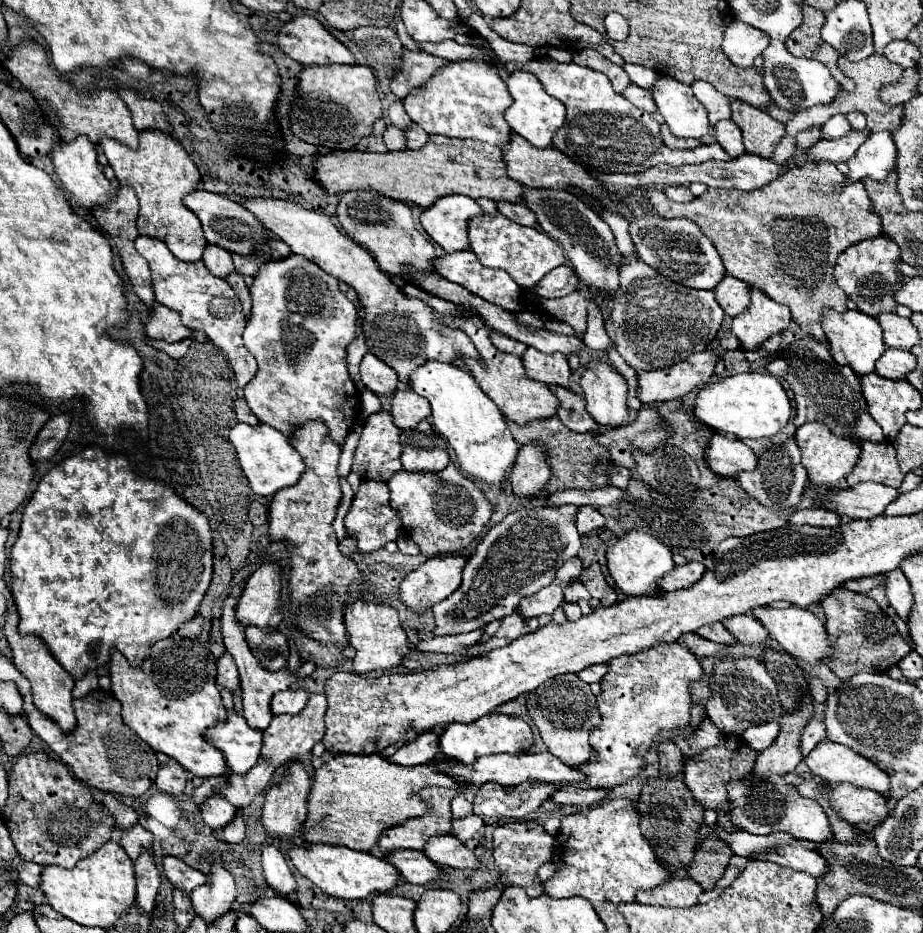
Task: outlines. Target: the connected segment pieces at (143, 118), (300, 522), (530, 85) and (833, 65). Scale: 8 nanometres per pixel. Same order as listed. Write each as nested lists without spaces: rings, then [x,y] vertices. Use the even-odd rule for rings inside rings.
[[[121,88],[119,96],[125,100],[125,104],[127,104],[129,112],[131,112],[131,118],[133,118],[133,126],[137,130],[157,128],[157,130],[169,132],[169,122],[167,122],[167,116],[165,116],[165,112],[163,112],[159,102],[139,98],[129,88]]]
[[[311,420],[311,422],[301,424],[299,428],[295,428],[295,430],[291,432],[291,444],[293,444],[293,448],[301,454],[303,464],[305,464],[305,472],[303,472],[303,476],[299,478],[299,482],[297,482],[295,486],[283,488],[283,490],[275,492],[275,496],[273,496],[273,500],[271,500],[271,508],[269,508],[269,542],[289,542],[289,544],[293,544],[293,548],[291,548],[293,566],[291,566],[291,576],[289,576],[289,590],[291,590],[291,600],[293,600],[293,602],[291,602],[291,616],[297,616],[297,626],[299,626],[299,630],[305,632],[307,636],[311,636],[311,638],[323,642],[323,644],[337,644],[339,648],[343,648],[343,646],[347,646],[347,632],[345,632],[345,626],[343,626],[343,608],[347,606],[347,600],[349,600],[349,598],[347,598],[347,586],[349,586],[351,582],[355,582],[361,574],[359,574],[357,566],[351,562],[351,558],[345,556],[345,554],[339,550],[339,546],[337,546],[337,536],[335,536],[335,530],[333,530],[333,526],[331,526],[333,520],[335,520],[335,512],[337,512],[339,500],[341,500],[341,486],[339,486],[339,474],[337,474],[337,462],[339,462],[341,446],[329,436],[329,428],[327,428],[325,424],[321,424],[319,420]]]
[[[517,70],[517,72],[511,72],[507,76],[507,90],[513,98],[513,104],[505,110],[505,120],[507,124],[511,126],[511,130],[519,136],[523,136],[525,140],[529,140],[533,146],[537,148],[547,148],[551,146],[551,140],[553,140],[553,134],[559,130],[559,126],[565,122],[565,106],[551,98],[537,76],[533,76],[531,72],[525,72],[525,70]]]
[[[803,4],[803,24],[789,34],[785,46],[793,56],[813,58],[813,60],[819,60],[821,64],[825,64],[829,68],[829,72],[833,74],[833,78],[843,86],[843,90],[851,92],[855,88],[855,82],[851,78],[843,76],[843,72],[837,68],[839,54],[833,46],[823,42],[823,38],[821,38],[823,24],[825,24],[825,14],[817,8]]]

